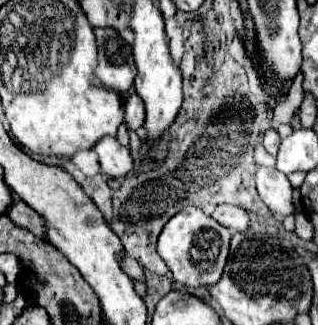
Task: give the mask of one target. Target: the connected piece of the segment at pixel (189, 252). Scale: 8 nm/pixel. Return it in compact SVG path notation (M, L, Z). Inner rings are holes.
M185 207L179 211L169 223L163 227L159 235L159 245L157 251L167 263L167 267L173 273L173 279L177 283L189 285L189 287L207 287L219 281L227 255L229 255L229 239L231 233L227 227L211 219L209 215L203 213L199 207Z

